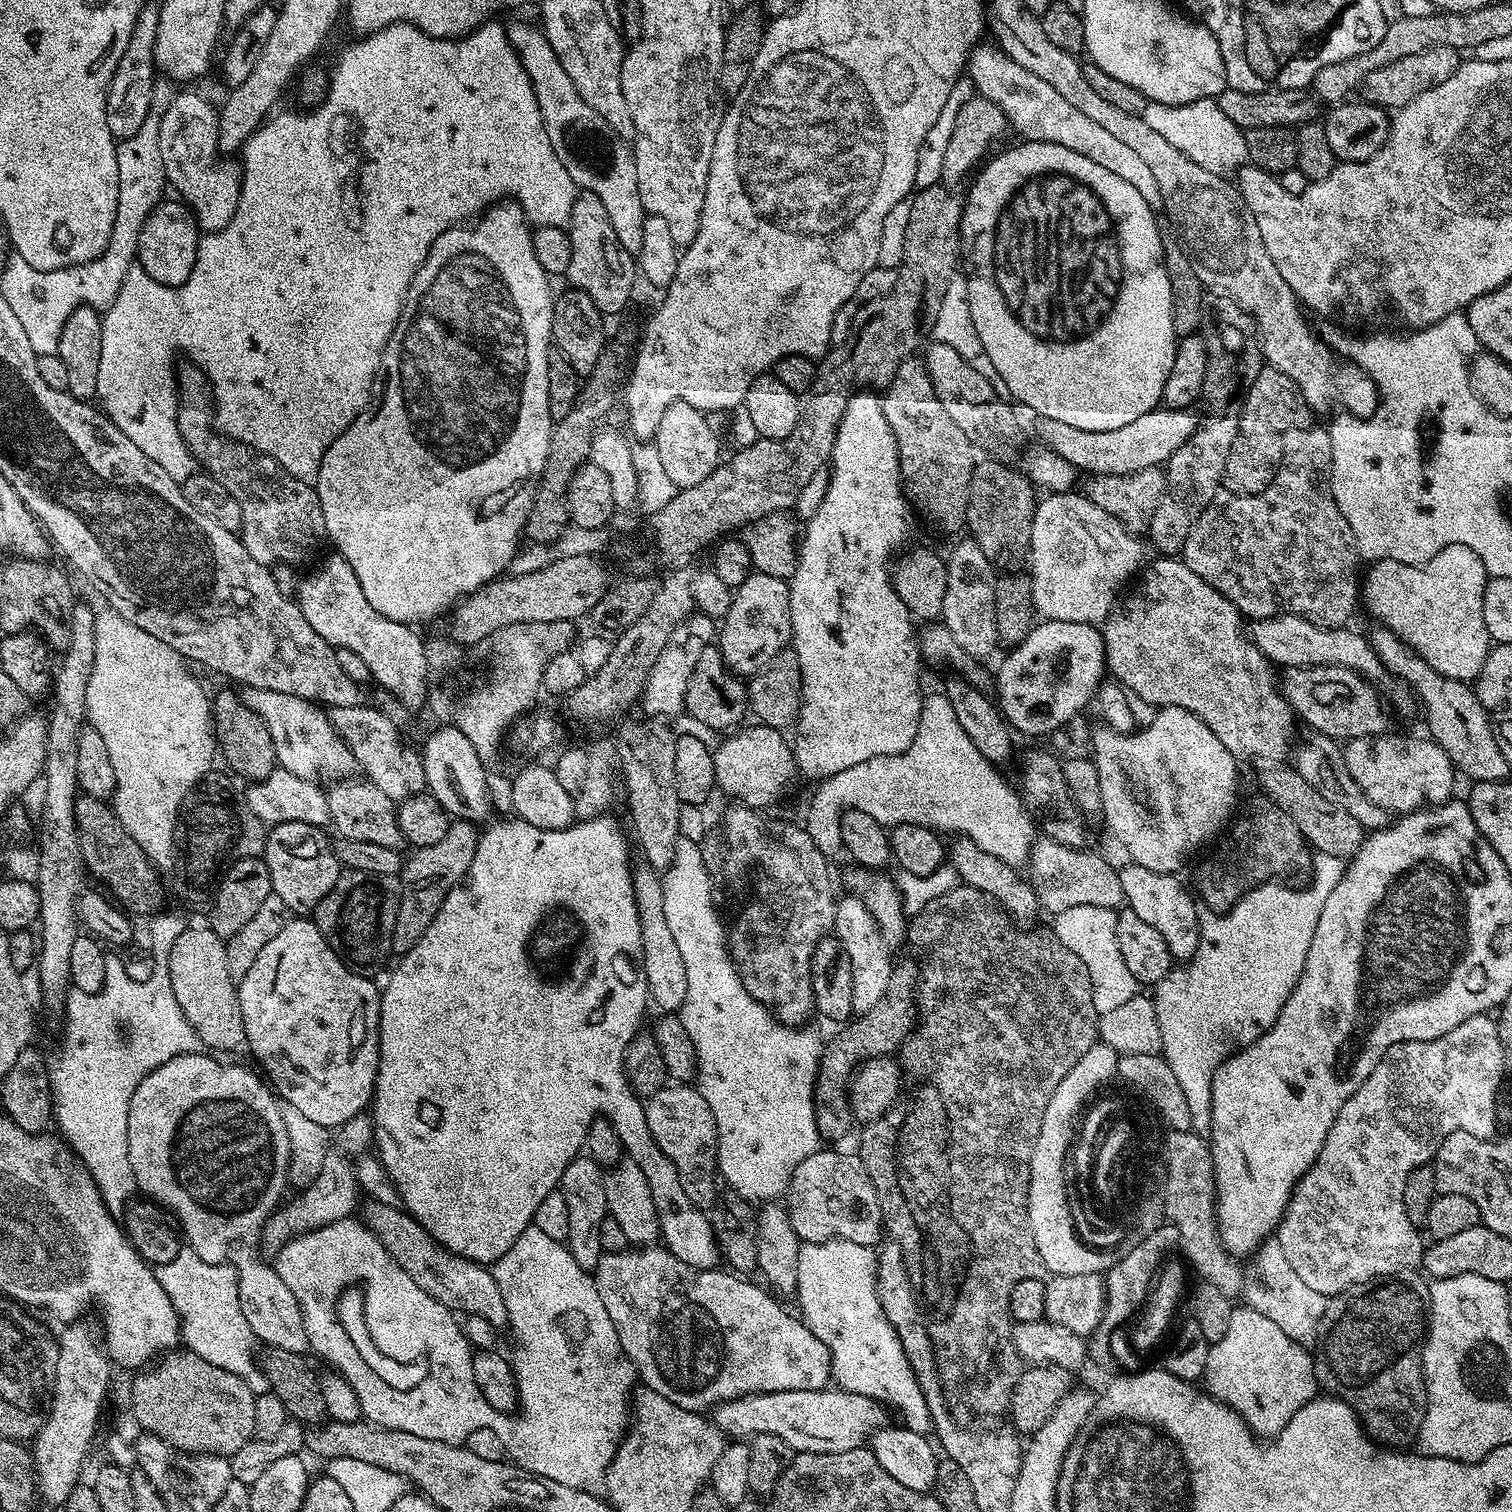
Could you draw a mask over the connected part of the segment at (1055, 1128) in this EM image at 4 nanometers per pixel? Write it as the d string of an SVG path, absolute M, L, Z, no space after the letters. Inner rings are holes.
M1096 1043L1070 1070L1072 1076L1068 1080L1058 1082L1058 1090L1050 1098L1050 1106L1042 1118L1042 1130L1038 1130L1038 1142L1034 1142L1034 1154L1030 1161L1030 1176L1032 1178L1032 1194L1030 1196L1030 1217L1034 1238L1040 1240L1041 1253L1051 1265L1054 1276L1066 1274L1100 1273L1100 1264L1104 1260L1100 1256L1092 1256L1085 1248L1080 1248L1077 1240L1072 1240L1072 1228L1068 1225L1068 1208L1064 1208L1064 1179L1062 1166L1064 1164L1064 1144L1068 1144L1068 1136L1072 1128L1072 1112L1076 1112L1076 1104L1084 1100L1088 1088L1100 1084L1112 1067L1116 1064L1118 1053L1110 1046Z

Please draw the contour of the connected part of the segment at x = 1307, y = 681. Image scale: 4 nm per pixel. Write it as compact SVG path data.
M1313 664L1305 668L1284 668L1278 687L1293 713L1299 719L1301 716L1312 727L1313 733L1321 736L1331 736L1337 741L1347 742L1359 736L1382 736L1391 729L1388 727L1392 724L1393 713L1386 700L1384 705L1384 700L1376 689L1379 687L1349 668Z

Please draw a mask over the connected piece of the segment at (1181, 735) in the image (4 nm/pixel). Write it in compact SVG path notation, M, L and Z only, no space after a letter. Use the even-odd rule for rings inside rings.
M1164 707L1164 714L1154 726L1148 726L1132 733L1122 734L1110 729L1108 725L1098 724L1092 734L1094 753L1092 758L1099 776L1102 791L1102 818L1106 820L1112 838L1117 842L1124 840L1128 846L1126 856L1133 862L1158 873L1177 873L1178 868L1198 848L1209 843L1214 830L1225 820L1230 810L1234 787L1239 784L1237 759L1226 750L1218 736L1197 715L1182 707ZM1152 798L1156 798L1156 816L1138 818L1138 802L1144 802L1142 812L1150 810Z

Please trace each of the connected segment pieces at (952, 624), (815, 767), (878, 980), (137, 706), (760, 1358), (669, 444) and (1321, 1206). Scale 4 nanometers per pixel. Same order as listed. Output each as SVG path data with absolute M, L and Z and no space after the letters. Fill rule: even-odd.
M965 538L961 544L956 544L952 548L952 553L947 553L946 563L948 565L948 577L946 578L946 598L942 602L942 610L939 619L943 627L950 630L950 634L958 646L962 646L964 653L970 658L981 658L988 656L995 648L998 648L998 637L996 634L996 619L994 618L994 586L998 575L993 561L982 554L982 546L971 538Z
M861 390L850 398L844 411L842 422L836 431L832 455L830 457L830 475L826 498L822 498L822 506L818 506L818 514L808 521L800 541L800 561L795 574L790 578L790 622L792 623L791 651L798 654L798 666L802 674L802 690L800 691L800 715L796 717L794 747L792 757L796 760L796 771L802 777L819 782L828 776L838 774L850 766L858 766L858 762L866 762L879 756L897 756L902 754L914 742L914 734L918 734L918 718L922 710L922 691L920 692L920 645L918 628L914 617L906 610L906 602L898 598L896 588L892 584L893 569L890 565L894 557L901 551L900 547L908 540L908 527L912 524L913 509L904 495L904 485L900 483L900 459L894 434L890 430L890 422L886 422L884 411L880 405L881 397L868 390Z
M855 894L841 895L836 901L836 922L834 939L840 943L840 951L848 959L850 974L854 974L853 1013L859 1014L866 1010L874 1010L878 1006L882 994L886 994L886 986L890 986L894 960L888 957L889 945L884 943L880 927L870 910Z
M101 608L94 622L94 674L90 674L90 686L86 686L86 720L91 728L102 734L102 742L106 742L114 766L116 791L110 797L112 808L122 826L126 826L130 838L142 846L157 869L164 870L174 860L176 818L182 802L189 790L208 775L213 767L212 755L215 757L218 752L212 706L209 697L204 697L203 686L188 673L189 665L184 657L166 646L166 642L158 642L154 634L146 634L146 630L134 626L134 622L126 622L114 609Z
M632 1246L621 1252L605 1252L600 1257L598 1266L594 1269L594 1279L598 1298L602 1298L602 1306L606 1306L606 1314L610 1314L610 1322L614 1322L614 1330L618 1330L618 1342L628 1355L628 1361L636 1368L636 1375L650 1390L662 1394L670 1402L694 1413L703 1413L704 1408L715 1409L716 1405L727 1400L737 1400L739 1396L756 1396L760 1392L785 1392L786 1390L818 1390L829 1387L832 1380L832 1355L807 1326L803 1319L791 1316L777 1297L767 1287L759 1288L751 1284L751 1279L741 1278L731 1271L713 1270L711 1268L695 1268L686 1266L674 1254L670 1254L663 1246Z
M680 401L669 405L659 419L658 430L652 442L665 473L678 490L696 486L708 478L721 463L720 442L707 420L705 413Z
M1488 1014L1466 1018L1462 1026L1454 1026L1454 1030L1450 1030L1450 1034L1442 1034L1442 1038L1407 1040L1390 1046L1390 1050L1386 1050L1378 1066L1370 1070L1370 1078L1366 1078L1366 1082L1362 1082L1362 1086L1354 1090L1346 1106L1338 1110L1338 1118L1334 1118L1334 1126L1330 1126L1330 1134L1326 1134L1326 1142L1318 1158L1313 1162L1312 1169L1296 1183L1296 1189L1292 1191L1292 1198L1288 1202L1288 1209L1284 1211L1284 1217L1280 1219L1280 1227L1274 1233L1274 1237L1281 1243L1287 1261L1290 1262L1291 1269L1296 1269L1307 1285L1312 1285L1312 1288L1320 1289L1321 1292L1334 1292L1345 1284L1352 1283L1354 1280L1364 1280L1364 1277L1375 1275L1376 1272L1389 1272L1393 1268L1401 1268L1409 1264L1419 1265L1423 1261L1426 1240L1421 1229L1412 1224L1410 1218L1406 1218L1403 1214L1402 1186L1406 1186L1406 1178L1414 1169L1421 1168L1431 1161L1440 1143L1454 1131L1465 1131L1467 1134L1477 1136L1480 1140L1487 1140L1497 1135L1498 1123L1493 1111L1492 1092L1495 1091L1500 1077L1502 1061L1502 1042L1496 1029L1496 1020Z

